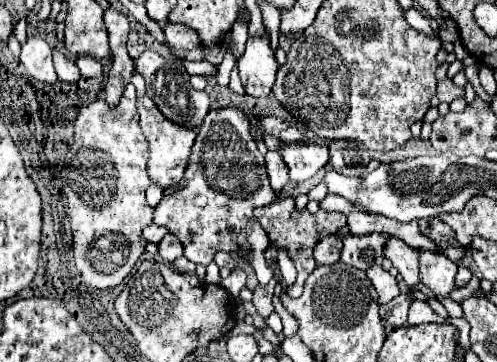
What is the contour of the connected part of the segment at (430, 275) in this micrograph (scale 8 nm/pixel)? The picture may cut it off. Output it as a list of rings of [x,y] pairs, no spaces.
[[[424,251],[420,255],[420,279],[428,289],[434,291],[434,295],[450,297],[450,293],[456,289],[456,269],[456,263],[442,253]]]

